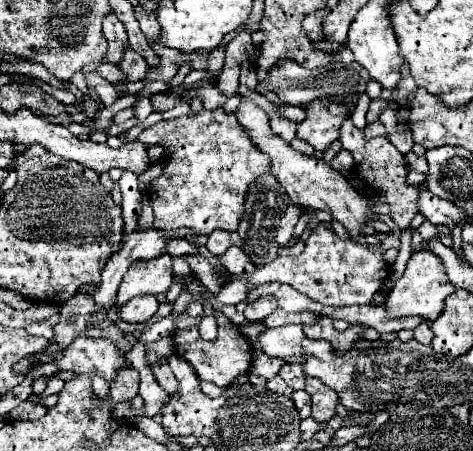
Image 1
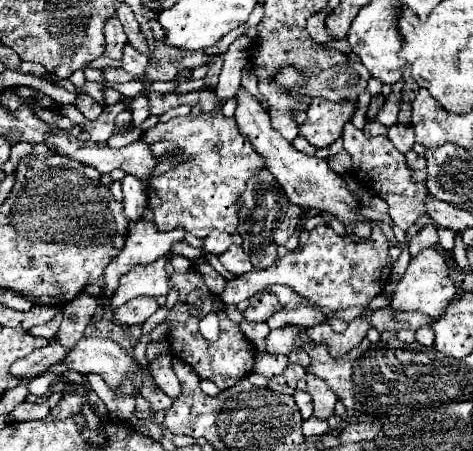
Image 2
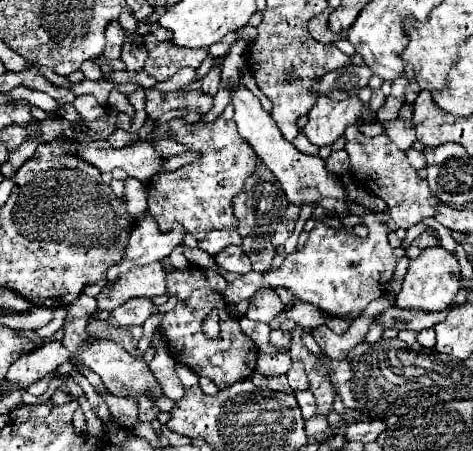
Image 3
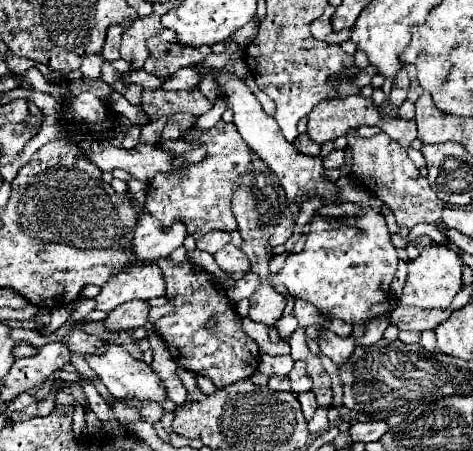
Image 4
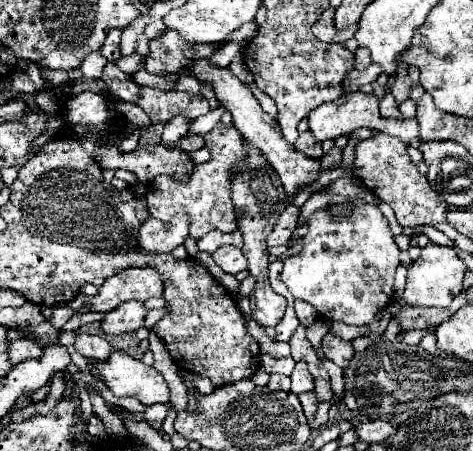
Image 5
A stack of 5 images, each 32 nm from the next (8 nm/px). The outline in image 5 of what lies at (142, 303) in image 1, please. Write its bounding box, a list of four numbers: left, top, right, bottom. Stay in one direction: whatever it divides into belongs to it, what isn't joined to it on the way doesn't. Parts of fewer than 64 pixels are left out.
[102,302,146,336]

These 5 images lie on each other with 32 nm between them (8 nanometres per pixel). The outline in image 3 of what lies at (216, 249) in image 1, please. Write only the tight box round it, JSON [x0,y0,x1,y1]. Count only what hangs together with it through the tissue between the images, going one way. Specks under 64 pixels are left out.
[198,230,242,256]

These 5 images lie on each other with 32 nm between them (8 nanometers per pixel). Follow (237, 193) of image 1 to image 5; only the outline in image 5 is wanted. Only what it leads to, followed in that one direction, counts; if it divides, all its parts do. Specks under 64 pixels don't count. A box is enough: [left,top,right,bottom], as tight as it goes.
[146,124,246,240]

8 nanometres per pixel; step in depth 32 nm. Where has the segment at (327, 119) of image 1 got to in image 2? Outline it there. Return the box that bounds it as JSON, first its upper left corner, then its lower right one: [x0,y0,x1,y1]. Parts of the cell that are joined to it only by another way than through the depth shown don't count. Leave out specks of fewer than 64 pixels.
[300,98,358,148]

